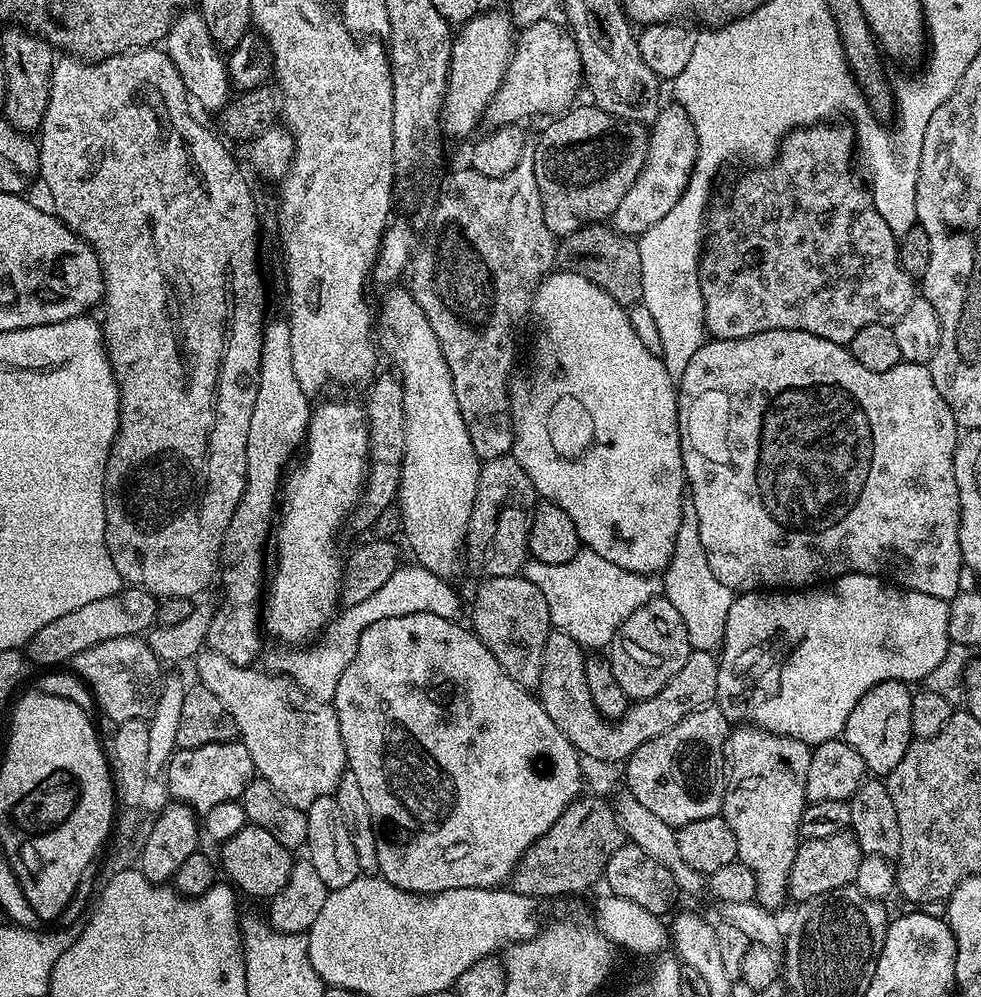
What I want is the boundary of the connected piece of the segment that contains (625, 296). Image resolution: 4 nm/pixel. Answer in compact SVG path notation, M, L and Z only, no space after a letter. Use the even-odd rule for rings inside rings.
M597 222L571 232L557 243L555 263L565 272L582 274L587 280L606 290L606 294L610 294L614 302L625 306L641 303L643 278L639 243L633 237L617 232L615 227Z

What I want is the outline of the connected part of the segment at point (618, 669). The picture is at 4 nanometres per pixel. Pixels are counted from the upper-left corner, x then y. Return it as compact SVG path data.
M654 598L634 610L634 614L622 622L610 645L614 678L618 678L618 686L626 690L632 702L648 700L658 694L658 690L662 690L662 686L666 686L666 682L670 682L670 678L674 678L674 674L686 666L692 653L693 648L688 641L682 616L665 598Z

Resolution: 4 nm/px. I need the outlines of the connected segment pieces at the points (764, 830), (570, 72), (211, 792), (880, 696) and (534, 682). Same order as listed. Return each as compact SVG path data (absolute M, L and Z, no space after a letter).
M736 726L728 733L728 740L724 743L724 758L726 761L726 783L724 786L724 807L722 815L725 822L730 826L730 830L734 830L734 838L738 842L738 850L736 855L739 863L744 864L754 874L754 882L756 883L756 898L755 902L762 908L776 910L780 903L783 902L784 896L789 895L788 879L790 878L790 870L794 866L794 858L796 851L800 848L802 837L800 835L800 819L804 813L804 781L803 776L806 770L810 768L810 758L812 757L812 748L807 744L803 744L801 740L795 740L789 736L779 736L773 732L765 732L763 728L755 726Z
M552 18L536 20L515 37L508 68L487 105L489 125L524 122L527 116L551 117L573 107L572 99L579 94L580 86L582 90L583 62L572 33L563 23L554 21Z
M226 740L217 744L207 744L197 748L182 748L174 751L167 763L168 788L175 799L188 805L193 812L203 814L218 804L230 800L240 800L246 786L254 778L250 750L243 742Z
M883 680L875 684L850 710L850 718L846 722L842 739L851 748L858 750L865 769L877 777L887 777L889 772L902 762L902 754L906 754L908 745L912 743L912 727L910 726L910 702L912 692L909 685L902 680Z
M522 574L484 578L472 604L470 627L514 682L529 690L539 685L546 638L553 626L550 606L546 606L546 598L534 582Z

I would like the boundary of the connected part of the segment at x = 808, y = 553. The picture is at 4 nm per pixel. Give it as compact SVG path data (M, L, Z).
M766 330L746 338L737 340L709 339L690 358L690 364L678 379L678 395L676 397L676 421L680 427L680 449L684 463L684 479L690 501L694 504L698 514L698 534L701 535L702 548L705 550L705 562L710 564L714 578L722 582L737 593L755 592L757 590L804 590L809 586L819 585L821 582L835 581L837 576L848 576L852 572L861 572L867 576L887 578L891 583L907 588L909 592L930 594L939 600L951 602L962 591L960 584L960 568L964 559L960 553L960 491L958 482L954 478L954 454L958 439L958 425L950 406L946 406L946 398L938 394L938 386L934 386L931 367L922 364L909 364L901 362L885 372L866 370L852 357L851 351L843 344L835 344L826 338L818 338L814 334L806 334L802 330Z

